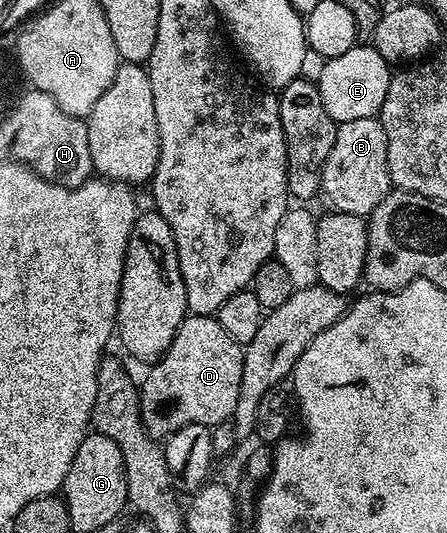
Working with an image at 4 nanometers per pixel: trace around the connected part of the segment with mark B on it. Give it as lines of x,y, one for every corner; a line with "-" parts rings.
378,116
338,122
333,151
325,159
322,196
331,200
330,208
337,213
348,213
368,218
371,212
391,192
393,186
387,162
387,140

